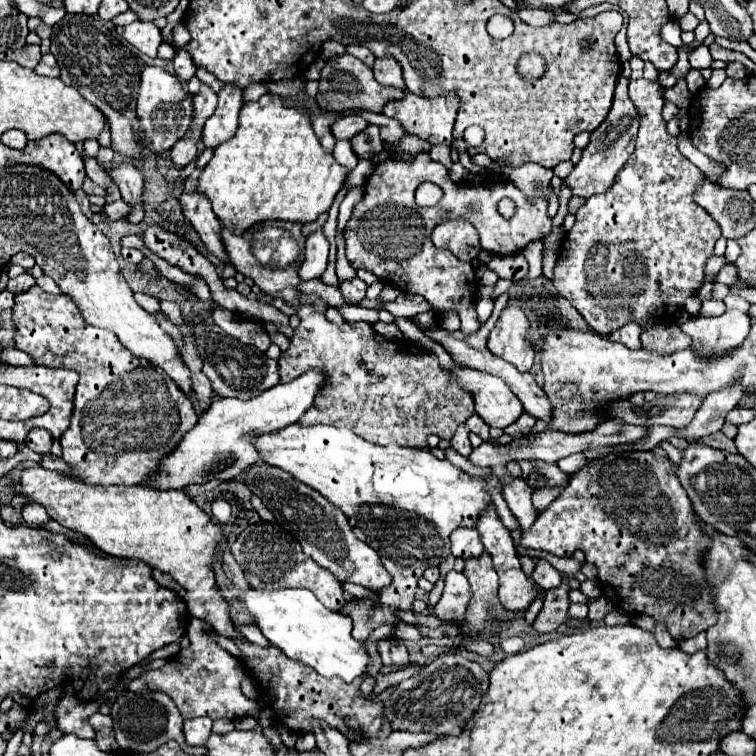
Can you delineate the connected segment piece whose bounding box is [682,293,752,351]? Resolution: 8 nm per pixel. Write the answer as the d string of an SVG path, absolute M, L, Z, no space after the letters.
M730 293L724 297L726 313L712 319L692 319L682 327L686 335L692 337L694 351L728 351L730 347L738 347L742 339L746 339L750 329L750 303L738 295Z

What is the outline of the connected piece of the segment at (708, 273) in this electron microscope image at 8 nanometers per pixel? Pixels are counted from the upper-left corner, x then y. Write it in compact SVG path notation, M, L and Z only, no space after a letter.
M712 255L708 261L706 261L706 271L704 271L704 279L706 281L712 281L716 277L716 273L728 265L728 259L724 255Z

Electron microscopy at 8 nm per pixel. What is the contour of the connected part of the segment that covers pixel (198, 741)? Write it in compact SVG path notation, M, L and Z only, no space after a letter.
M194 717L184 721L184 737L188 745L202 745L206 735L212 731L212 721L208 717Z

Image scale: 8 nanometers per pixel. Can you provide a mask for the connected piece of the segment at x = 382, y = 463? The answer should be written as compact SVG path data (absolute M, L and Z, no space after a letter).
M292 423L292 425L288 425L288 427L280 429L280 431L262 433L262 435L252 435L250 441L252 441L252 445L258 449L260 461L264 461L264 463L268 463L268 465L272 465L272 467L278 467L278 469L290 473L294 479L298 479L298 481L306 483L308 487L316 489L316 491L322 493L334 507L338 507L338 509L348 517L350 527L352 527L352 531L354 531L354 535L356 535L358 539L362 539L362 541L372 541L374 547L378 547L378 549L390 549L390 575L392 575L392 583L390 583L388 587L376 591L376 601L374 601L374 599L352 599L352 601L348 601L348 603L340 609L340 613L346 615L346 617L350 617L350 619L354 621L352 635L354 635L356 641L360 641L360 643L366 645L366 647L368 647L370 643L378 645L380 641L386 641L386 639L398 641L398 637L394 635L396 625L402 621L402 619L398 617L398 611L408 611L408 613L412 611L414 591L416 591L418 579L420 579L422 573L426 571L426 565L428 565L428 567L440 565L440 563L450 555L450 533L452 533L456 527L474 527L474 525L476 525L476 519L478 519L478 515L480 515L480 511L484 511L484 507L490 503L490 495L486 493L484 483L482 483L480 479L472 479L468 473L460 471L458 467L454 467L454 465L448 463L446 459L444 459L444 461L436 459L428 449L412 449L412 447L400 447L400 445L386 445L386 447L374 445L374 443L368 443L368 441L364 441L362 437L354 435L354 433L352 433L350 429L346 429L346 427L334 427L334 425L322 425L322 423L320 423L320 425L302 427L300 423Z

